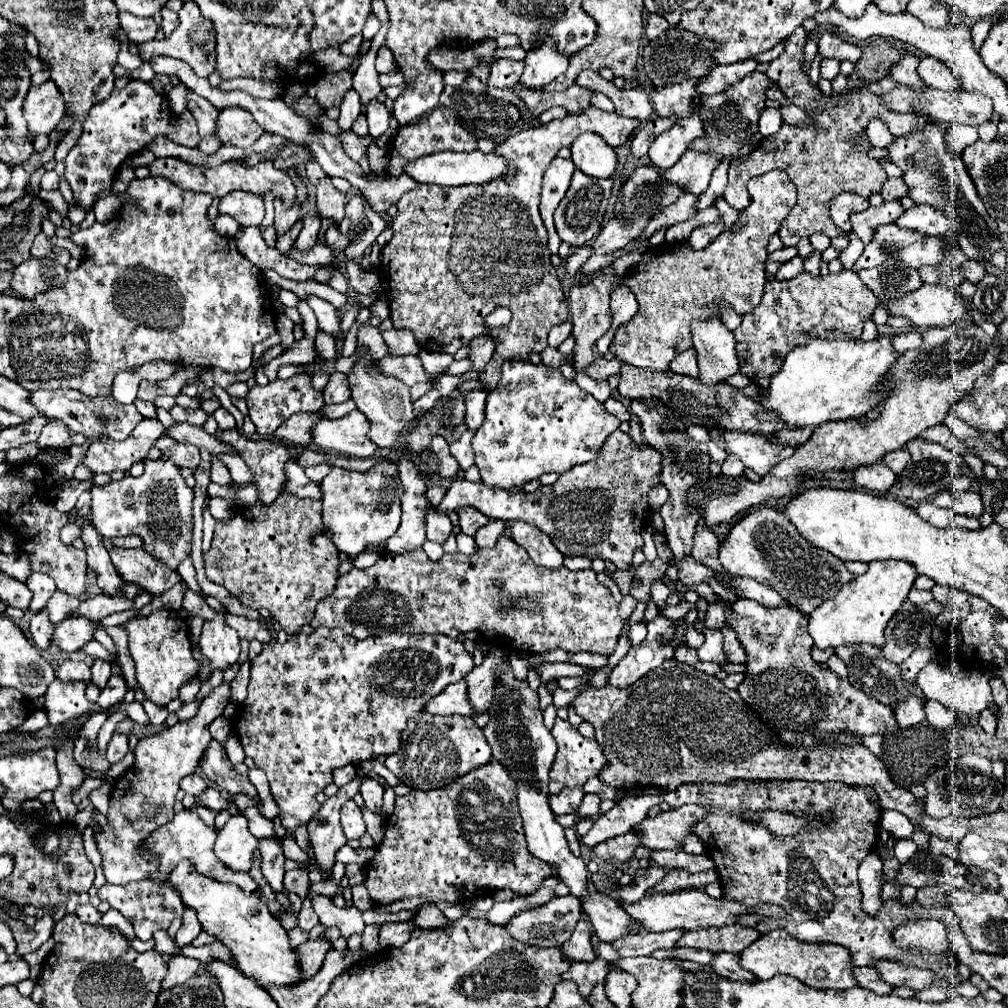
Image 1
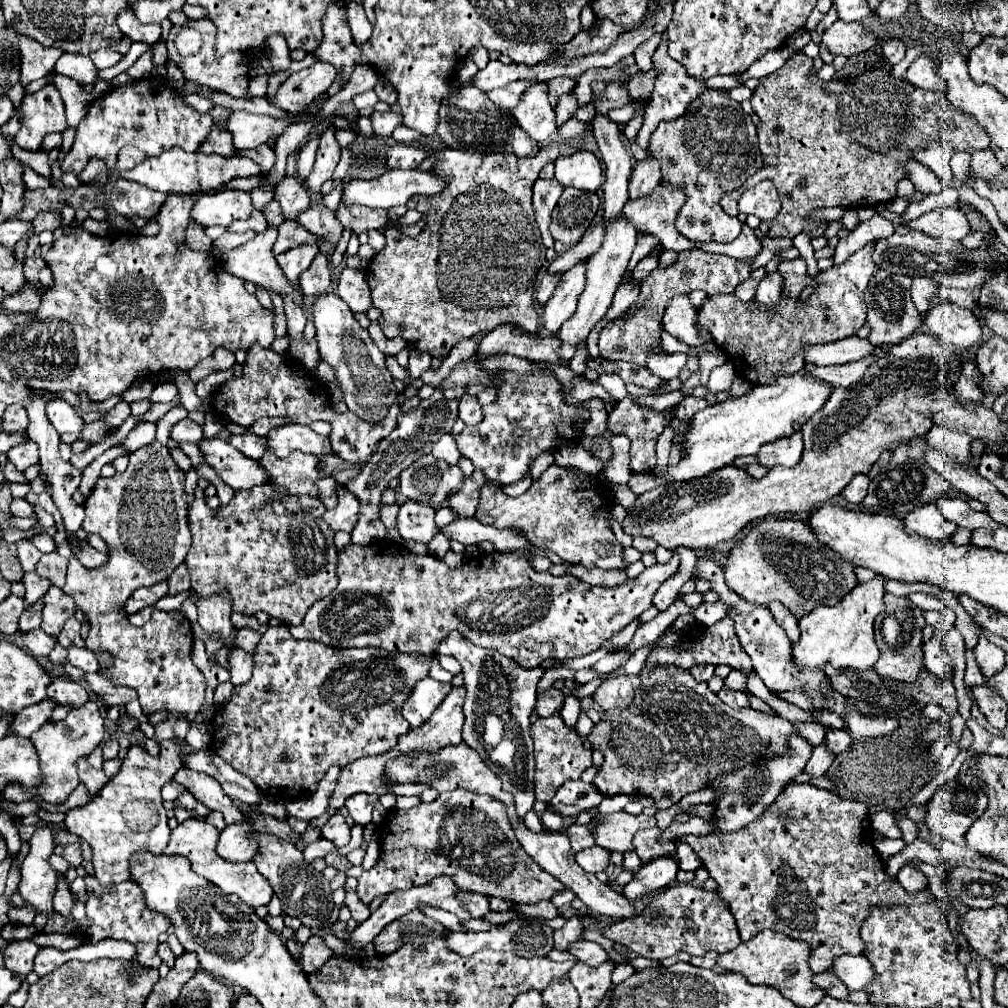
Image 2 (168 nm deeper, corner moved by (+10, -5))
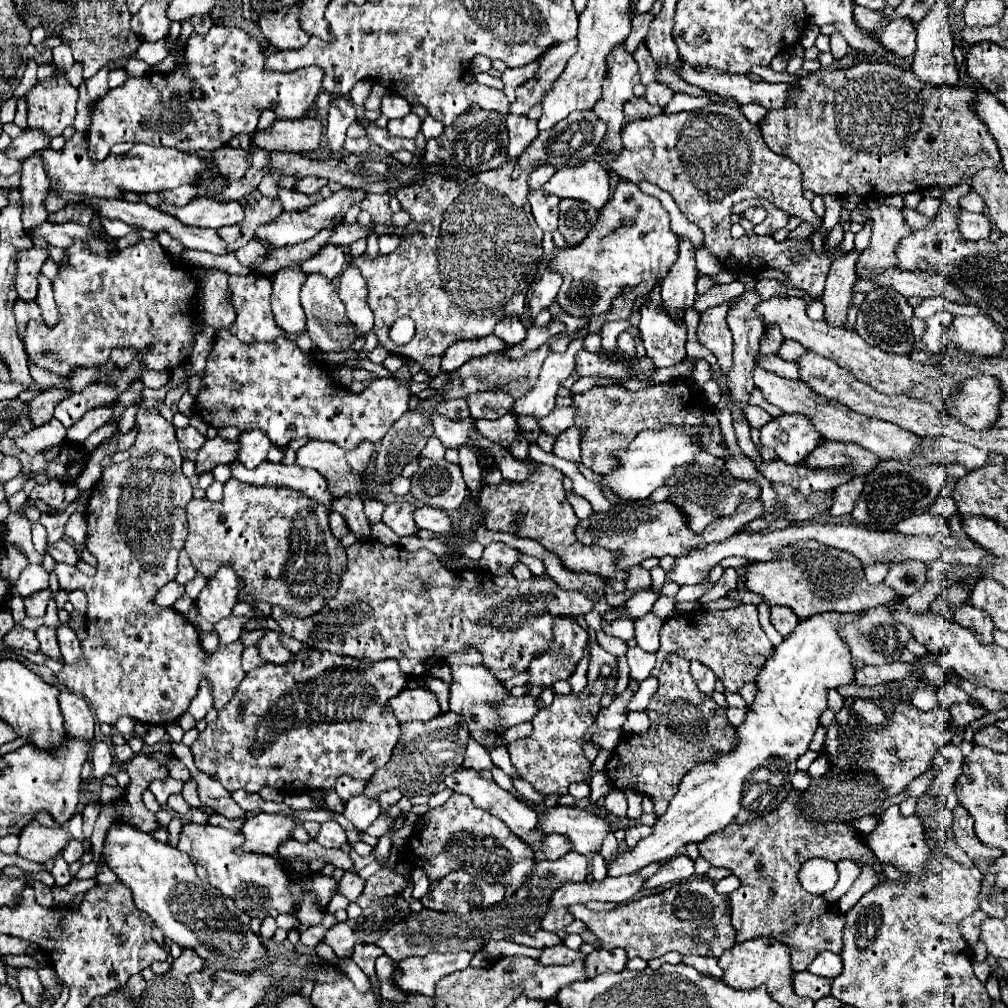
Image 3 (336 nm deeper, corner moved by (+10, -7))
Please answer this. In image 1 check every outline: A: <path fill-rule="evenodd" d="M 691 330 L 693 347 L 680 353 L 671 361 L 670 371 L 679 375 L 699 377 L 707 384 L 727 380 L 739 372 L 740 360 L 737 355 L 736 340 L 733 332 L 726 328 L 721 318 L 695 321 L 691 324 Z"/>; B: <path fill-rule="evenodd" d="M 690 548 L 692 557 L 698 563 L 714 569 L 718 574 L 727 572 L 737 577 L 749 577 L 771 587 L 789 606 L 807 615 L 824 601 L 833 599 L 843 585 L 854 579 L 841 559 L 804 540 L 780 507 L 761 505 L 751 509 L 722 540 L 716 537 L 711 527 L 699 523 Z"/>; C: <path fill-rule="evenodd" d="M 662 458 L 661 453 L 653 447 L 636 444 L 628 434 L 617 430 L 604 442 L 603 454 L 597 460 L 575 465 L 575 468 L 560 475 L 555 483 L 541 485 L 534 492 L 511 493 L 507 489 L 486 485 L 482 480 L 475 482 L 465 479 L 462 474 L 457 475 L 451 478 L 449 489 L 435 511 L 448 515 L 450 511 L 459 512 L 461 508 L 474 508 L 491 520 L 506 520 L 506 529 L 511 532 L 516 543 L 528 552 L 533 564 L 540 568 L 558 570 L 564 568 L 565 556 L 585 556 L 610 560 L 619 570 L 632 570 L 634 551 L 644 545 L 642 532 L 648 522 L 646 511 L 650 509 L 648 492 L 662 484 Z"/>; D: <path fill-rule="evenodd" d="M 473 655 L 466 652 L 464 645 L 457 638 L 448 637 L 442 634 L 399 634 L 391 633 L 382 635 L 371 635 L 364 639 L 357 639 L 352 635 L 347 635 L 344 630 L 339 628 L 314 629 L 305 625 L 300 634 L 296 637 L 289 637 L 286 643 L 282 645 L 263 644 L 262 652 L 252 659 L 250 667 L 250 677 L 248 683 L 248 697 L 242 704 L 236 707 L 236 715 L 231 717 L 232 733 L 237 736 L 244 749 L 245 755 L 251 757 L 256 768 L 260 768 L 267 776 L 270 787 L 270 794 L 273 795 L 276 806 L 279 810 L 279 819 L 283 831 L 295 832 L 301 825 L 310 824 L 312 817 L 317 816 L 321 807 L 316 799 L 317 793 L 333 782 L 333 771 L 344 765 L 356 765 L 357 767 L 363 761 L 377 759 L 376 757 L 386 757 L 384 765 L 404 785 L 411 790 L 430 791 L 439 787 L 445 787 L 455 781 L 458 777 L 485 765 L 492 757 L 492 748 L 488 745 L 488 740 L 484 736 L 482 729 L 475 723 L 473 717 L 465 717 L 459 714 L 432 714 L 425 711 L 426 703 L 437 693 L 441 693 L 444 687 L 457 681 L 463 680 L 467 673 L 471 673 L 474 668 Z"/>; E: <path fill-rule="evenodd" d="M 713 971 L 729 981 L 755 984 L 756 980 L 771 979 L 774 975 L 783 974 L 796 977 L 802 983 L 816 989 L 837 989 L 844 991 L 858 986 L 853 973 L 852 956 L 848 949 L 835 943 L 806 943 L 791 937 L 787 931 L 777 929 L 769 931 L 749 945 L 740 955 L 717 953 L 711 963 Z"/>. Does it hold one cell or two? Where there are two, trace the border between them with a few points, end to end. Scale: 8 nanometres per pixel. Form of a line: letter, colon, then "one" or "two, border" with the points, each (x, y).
A: two, border (693, 347), (696, 354), (699, 376)
B: two, border (721, 540), (718, 543), (718, 560), (726, 571)
C: two, border (506, 520), (523, 520), (529, 524), (534, 524), (551, 539), (551, 542), (564, 556)
D: two, border (424, 710), (406, 722), (400, 733), (397, 750), (384, 756)
E: two, border (739, 955), (740, 964), (752, 972), (757, 979)

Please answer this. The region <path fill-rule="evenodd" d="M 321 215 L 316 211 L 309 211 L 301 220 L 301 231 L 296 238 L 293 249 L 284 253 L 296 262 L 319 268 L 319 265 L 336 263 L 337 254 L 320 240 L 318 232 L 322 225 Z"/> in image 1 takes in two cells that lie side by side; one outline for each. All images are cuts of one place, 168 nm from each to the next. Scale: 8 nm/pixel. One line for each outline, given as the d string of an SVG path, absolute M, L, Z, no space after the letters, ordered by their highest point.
M309 211L309 213L300 218L301 231L293 245L294 249L297 249L297 251L308 251L308 249L311 249L311 247L321 241L318 234L322 225L320 217L321 215L316 211Z
M319 241L314 247L308 249L308 251L297 251L297 249L291 249L284 253L284 256L289 257L296 262L304 265L311 265L312 267L319 268L319 265L336 263L337 254L326 246L324 241Z

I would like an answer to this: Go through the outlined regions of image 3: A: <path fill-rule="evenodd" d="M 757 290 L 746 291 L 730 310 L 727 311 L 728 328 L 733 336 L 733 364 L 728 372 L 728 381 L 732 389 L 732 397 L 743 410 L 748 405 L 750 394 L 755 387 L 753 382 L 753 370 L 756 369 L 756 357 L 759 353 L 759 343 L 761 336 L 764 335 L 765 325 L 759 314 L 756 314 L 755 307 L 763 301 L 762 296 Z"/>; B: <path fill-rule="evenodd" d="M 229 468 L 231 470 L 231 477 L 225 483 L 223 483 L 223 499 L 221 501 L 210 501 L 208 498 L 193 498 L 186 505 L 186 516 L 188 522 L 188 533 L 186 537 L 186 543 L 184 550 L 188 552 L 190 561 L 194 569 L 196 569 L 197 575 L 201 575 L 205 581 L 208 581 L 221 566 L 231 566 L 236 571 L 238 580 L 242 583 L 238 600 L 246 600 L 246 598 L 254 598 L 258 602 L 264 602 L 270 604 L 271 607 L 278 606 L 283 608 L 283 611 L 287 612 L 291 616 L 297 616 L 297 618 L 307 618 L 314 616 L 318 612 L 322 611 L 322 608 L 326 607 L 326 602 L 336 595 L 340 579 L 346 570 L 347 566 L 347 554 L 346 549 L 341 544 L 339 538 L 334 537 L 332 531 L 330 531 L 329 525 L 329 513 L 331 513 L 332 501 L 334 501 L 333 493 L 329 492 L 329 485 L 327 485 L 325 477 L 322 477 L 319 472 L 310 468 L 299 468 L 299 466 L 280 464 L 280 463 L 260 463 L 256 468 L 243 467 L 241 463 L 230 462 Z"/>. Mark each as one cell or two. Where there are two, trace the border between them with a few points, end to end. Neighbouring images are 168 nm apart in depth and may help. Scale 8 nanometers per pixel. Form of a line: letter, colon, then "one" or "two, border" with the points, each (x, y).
A: one
B: two, border (231, 477), (255, 486), (292, 487), (309, 498), (313, 498), (329, 512)

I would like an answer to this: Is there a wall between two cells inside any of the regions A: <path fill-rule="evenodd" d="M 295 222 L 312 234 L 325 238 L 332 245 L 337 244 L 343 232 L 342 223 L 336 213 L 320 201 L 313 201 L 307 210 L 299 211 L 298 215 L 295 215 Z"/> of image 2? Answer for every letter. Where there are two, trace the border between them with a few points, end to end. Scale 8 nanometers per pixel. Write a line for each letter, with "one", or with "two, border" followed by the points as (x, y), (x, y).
A: one

